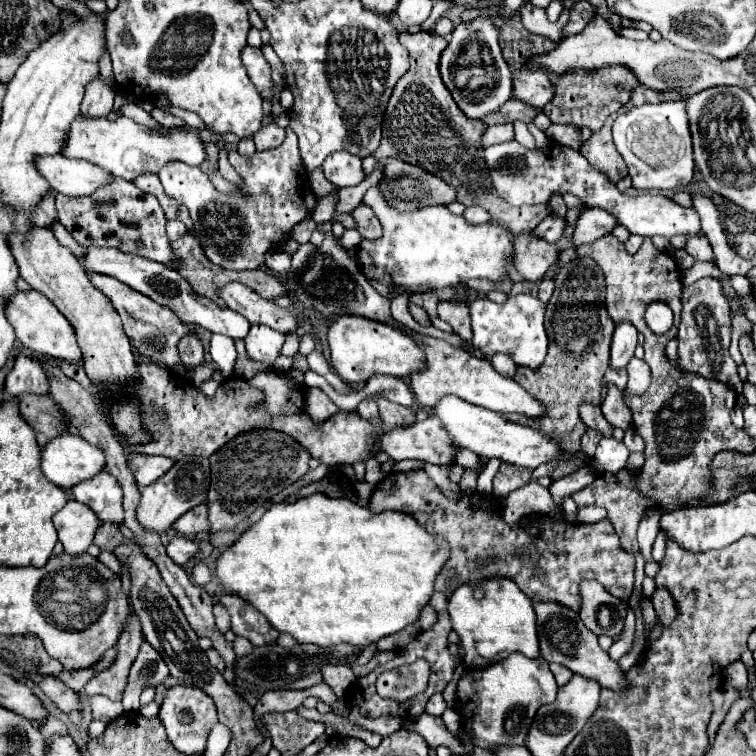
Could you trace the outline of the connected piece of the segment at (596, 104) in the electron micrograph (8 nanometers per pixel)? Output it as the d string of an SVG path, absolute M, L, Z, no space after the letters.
M612 64L612 68L598 68L592 72L584 72L584 68L576 68L576 72L564 72L564 76L556 76L546 68L540 68L552 80L554 100L544 108L546 116L554 124L574 124L578 128L590 128L592 132L600 130L606 116L620 110L632 96L632 88L640 86L636 74L630 68L620 68L620 64Z

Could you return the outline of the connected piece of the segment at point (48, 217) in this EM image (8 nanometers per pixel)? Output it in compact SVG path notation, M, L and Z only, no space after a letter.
M46 196L40 200L40 204L32 212L32 220L36 220L36 226L46 226L50 228L56 218L56 208L54 208L54 196Z

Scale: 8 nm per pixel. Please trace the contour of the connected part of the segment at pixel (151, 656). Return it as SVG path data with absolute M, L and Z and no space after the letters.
M148 642L140 646L140 652L130 668L130 684L124 688L122 706L124 712L136 712L138 710L138 698L144 690L144 686L158 686L170 676L168 666L164 664L164 658L160 652L156 652Z

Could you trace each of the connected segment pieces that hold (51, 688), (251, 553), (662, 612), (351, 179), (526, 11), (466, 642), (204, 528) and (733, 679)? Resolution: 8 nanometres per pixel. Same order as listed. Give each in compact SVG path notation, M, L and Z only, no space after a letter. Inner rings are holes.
M40 676L40 682L36 684L62 712L70 714L70 712L78 712L78 696L76 692L72 692L64 682L60 682L58 678L48 678L48 676Z
M312 494L306 498L298 498L294 504L290 504L290 502L274 504L262 516L260 522L256 522L252 528L248 528L228 550L224 550L220 554L220 558L216 562L214 578L222 588L244 598L246 604L250 604L260 614L264 614L266 620L272 624L272 628L276 628L278 634L290 634L296 642L312 642L318 646L334 646L340 642L348 642L348 644L364 648L370 642L376 642L388 634L400 632L406 624L412 624L418 618L422 606L428 604L428 598L434 592L434 576L440 572L440 568L444 566L446 560L448 560L448 544L440 536L428 534L410 514L392 512L392 510L374 514L368 508L358 506L356 502L352 502L348 498L330 498L326 494Z
M658 588L652 594L651 602L654 606L654 610L656 610L656 614L658 614L658 618L660 618L660 622L662 624L670 624L676 616L676 612L672 612L674 608L674 604L672 604L672 600L670 600L670 594L664 590L664 588Z
M344 150L332 152L324 160L324 174L336 188L356 186L364 180L364 168L362 168L360 158Z
M524 4L520 8L520 20L524 24L524 28L532 34L542 34L554 42L562 40L562 26L568 22L568 12L564 10L558 18L558 22L548 22L548 16L542 8L536 8L532 4Z
M480 580L480 584L464 584L448 598L448 614L452 628L460 636L464 648L464 664L468 668L484 668L504 660L512 652L522 652L528 658L538 658L536 614L532 602L514 580ZM474 590L482 590L482 598L474 598Z
M198 504L196 508L188 510L172 528L182 536L194 536L198 532L208 532L208 518L206 518L206 504Z
M734 660L730 666L726 666L726 674L724 674L726 688L744 688L746 684L748 684L748 672L742 660Z

